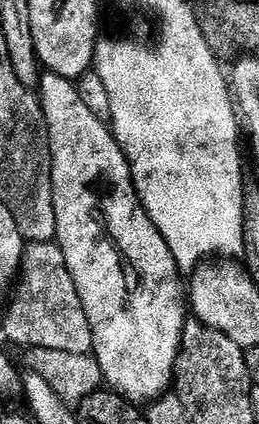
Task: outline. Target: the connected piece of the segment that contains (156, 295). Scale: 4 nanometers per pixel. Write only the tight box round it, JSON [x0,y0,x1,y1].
[40,72,188,406]

